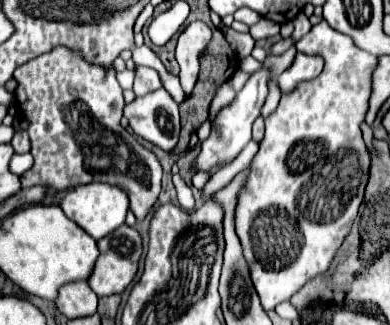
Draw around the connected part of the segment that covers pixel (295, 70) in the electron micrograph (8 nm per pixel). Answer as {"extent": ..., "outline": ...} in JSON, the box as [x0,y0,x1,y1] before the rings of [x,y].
{"extent":[277,52,323,92],"outline":[[[297,52],[293,64],[277,78],[281,92],[293,90],[299,82],[309,80],[313,76],[319,76],[323,70],[323,58],[321,56],[309,56],[303,52]]]}

